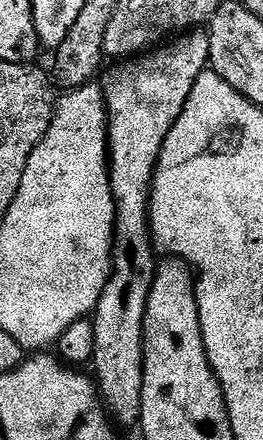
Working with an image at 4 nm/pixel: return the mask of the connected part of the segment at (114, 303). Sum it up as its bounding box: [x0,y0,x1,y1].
[58,29,209,424]

